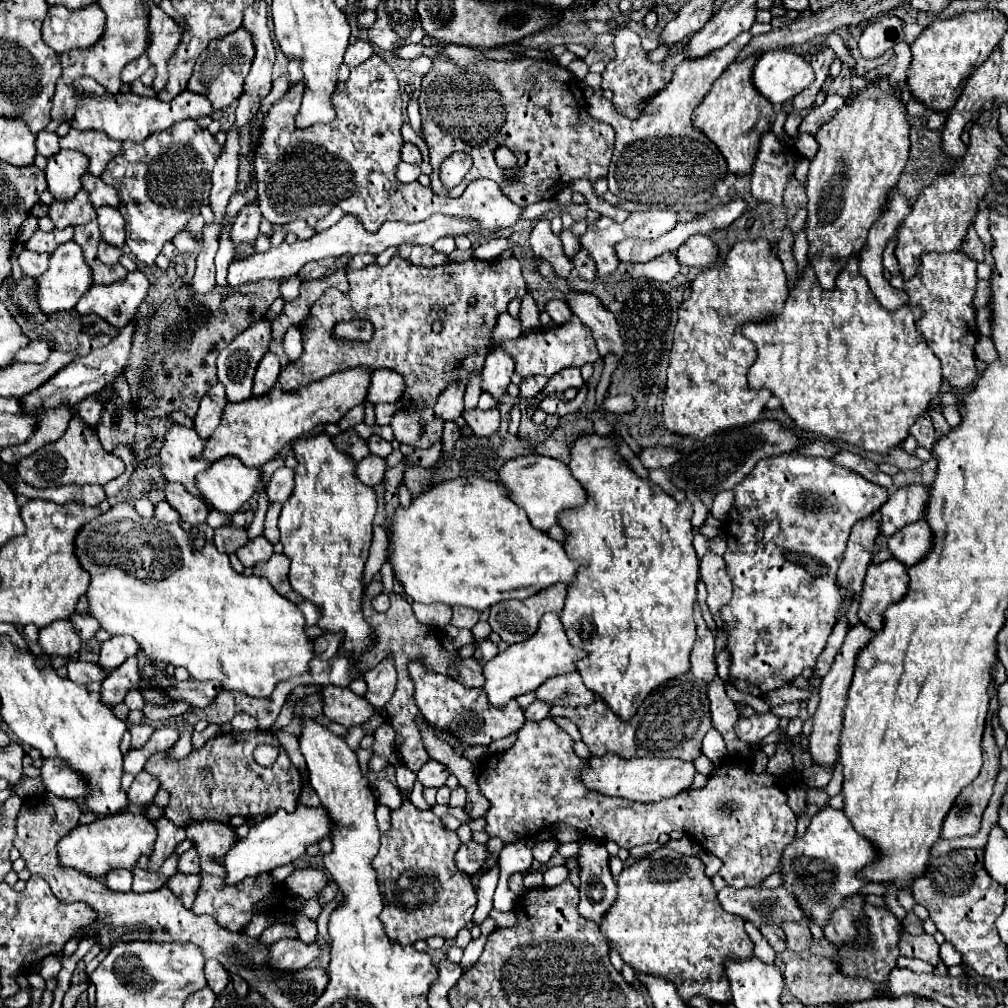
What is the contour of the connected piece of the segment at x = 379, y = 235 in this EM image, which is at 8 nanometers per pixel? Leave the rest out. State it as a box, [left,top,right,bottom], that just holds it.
[228,214,480,286]

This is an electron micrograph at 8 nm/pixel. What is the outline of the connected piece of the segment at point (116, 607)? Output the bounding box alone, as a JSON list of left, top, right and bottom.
[76,504,314,698]

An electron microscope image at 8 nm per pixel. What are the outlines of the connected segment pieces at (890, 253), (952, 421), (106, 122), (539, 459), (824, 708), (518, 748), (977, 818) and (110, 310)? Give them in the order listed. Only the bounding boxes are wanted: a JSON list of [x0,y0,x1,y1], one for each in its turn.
[[884,239,978,390],[942,392,960,428],[72,80,212,142],[498,454,584,532],[808,622,874,766],[478,716,796,890],[942,692,1000,838],[76,270,148,328]]

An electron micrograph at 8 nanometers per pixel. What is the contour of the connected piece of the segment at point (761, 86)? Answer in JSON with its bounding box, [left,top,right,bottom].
[754,50,812,106]

